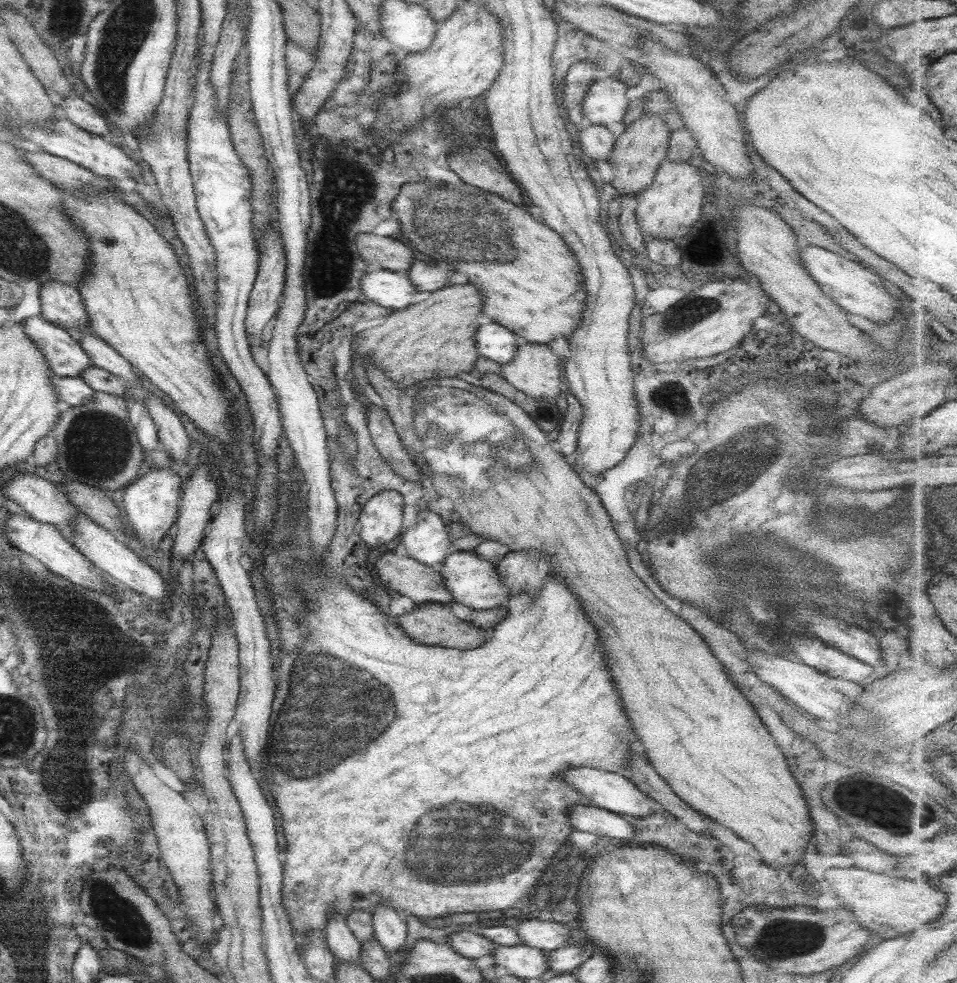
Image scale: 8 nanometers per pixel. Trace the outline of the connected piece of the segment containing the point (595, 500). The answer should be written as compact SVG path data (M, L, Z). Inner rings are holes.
M364 362L364 369L366 372L366 381L370 384L370 387L377 394L377 397L381 400L380 406L375 407L375 405L366 402L364 404L364 408L366 409L365 414L365 422L366 427L368 428L371 440L373 442L373 446L378 454L383 458L383 460L388 464L388 467L403 480L408 480L409 482L417 482L419 483L421 478L428 478L429 482L431 482L431 486L433 490L437 493L437 496L443 496L443 498L447 498L449 502L453 505L451 512L455 512L455 514L459 514L458 522L464 526L464 528L468 528L468 531L475 536L481 538L481 540L494 540L495 542L500 542L505 547L509 547L509 552L511 551L530 551L537 552L542 554L544 558L546 558L548 564L548 570L554 574L554 576L558 576L560 580L563 581L563 584L570 590L571 594L574 594L574 597L579 601L580 607L583 609L583 612L589 618L589 622L595 626L595 630L597 630L597 634L599 634L599 640L603 642L603 654L605 654L605 664L607 664L607 670L609 670L609 676L611 676L611 680L613 680L613 686L615 686L615 692L617 692L617 696L619 696L619 700L621 700L621 706L623 706L623 712L625 712L625 716L627 716L627 720L629 720L629 724L631 724L631 728L633 728L633 734L637 736L637 740L635 740L635 736L631 736L631 742L629 742L629 761L627 762L627 774L631 774L630 782L634 784L634 787L637 790L640 790L645 796L649 796L649 799L655 803L655 806L662 809L670 816L675 817L682 825L685 825L692 833L695 833L697 836L702 837L713 837L707 825L701 821L699 818L699 813L703 813L706 817L709 817L711 820L714 820L717 824L721 824L721 826L725 826L725 828L729 828L733 834L736 834L737 837L743 838L744 841L747 841L749 845L752 846L753 849L759 853L760 860L763 861L764 865L770 866L774 868L773 870L791 870L791 868L787 868L787 862L791 860L791 858L795 858L795 854L799 852L799 850L805 850L805 848L799 848L801 846L801 842L805 840L803 836L805 836L805 832L807 832L807 828L811 826L811 822L809 822L809 816L807 816L807 806L805 806L805 802L803 802L803 796L801 796L801 790L797 788L797 784L793 782L793 776L791 776L791 772L789 772L789 768L787 768L787 762L785 758L785 754L775 745L775 740L773 740L773 736L769 734L768 729L764 726L762 720L758 717L756 713L756 709L750 704L750 702L738 691L737 686L734 685L733 682L727 678L725 670L721 668L721 664L713 658L713 654L709 652L709 648L705 646L705 642L699 638L699 634L695 634L695 630L691 630L683 620L679 620L679 617L676 615L673 616L669 609L666 606L663 606L661 602L659 602L658 598L655 598L653 594L651 594L650 590L645 588L644 582L639 580L639 576L634 572L628 565L628 560L625 554L625 549L623 549L623 544L617 538L615 531L613 530L611 519L607 514L607 511L603 508L599 497L595 494L595 491L592 490L591 487L588 487L586 483L582 481L580 476L575 472L573 466L566 461L564 456L553 449L547 443L547 438L545 437L545 433L535 424L534 420L531 420L523 410L519 409L519 406L516 406L513 402L507 400L500 394L495 394L489 392L489 390L485 390L485 388L481 386L471 385L458 377L453 378L431 378L430 380L423 380L415 383L415 386L409 386L407 388L403 388L403 390L399 390L397 385L390 379L386 377L386 374L382 373L382 370L378 369L378 366L374 366L374 364L370 364L370 362Z

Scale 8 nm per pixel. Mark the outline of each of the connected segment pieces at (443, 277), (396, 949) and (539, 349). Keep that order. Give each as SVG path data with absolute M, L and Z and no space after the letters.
M412 262L406 272L411 286L417 292L427 294L447 286L448 277L452 273L450 269L440 264L437 264L437 266L427 266L423 262Z
M373 905L371 912L372 938L375 939L381 948L388 954L403 954L405 952L406 922L399 918L397 911L385 905Z
M519 340L511 360L499 365L499 370L500 375L513 388L523 392L525 396L551 401L559 394L561 364L562 362L559 360L559 357L546 344L542 345Z

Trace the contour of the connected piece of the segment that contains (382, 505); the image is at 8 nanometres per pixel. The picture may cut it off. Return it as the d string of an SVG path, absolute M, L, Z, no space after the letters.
M380 490L363 503L357 531L367 548L385 545L397 538L402 531L403 505L402 496L396 490Z

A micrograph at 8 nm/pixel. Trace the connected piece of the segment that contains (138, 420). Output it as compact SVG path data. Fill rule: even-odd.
M129 400L126 404L126 415L136 434L136 441L143 452L151 452L158 443L158 438L148 410L143 407L142 402L139 402L139 400Z

